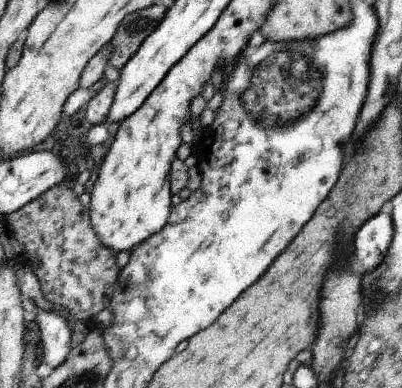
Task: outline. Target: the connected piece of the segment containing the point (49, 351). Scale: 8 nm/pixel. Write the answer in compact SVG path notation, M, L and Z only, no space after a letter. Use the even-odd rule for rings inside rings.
M29 298L23 300L23 308L27 308L27 322L35 321L39 326L42 341L42 363L52 369L58 368L70 355L73 348L71 338L73 332L68 320L60 313L46 312L36 306Z

